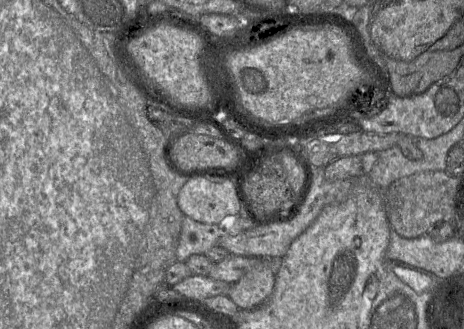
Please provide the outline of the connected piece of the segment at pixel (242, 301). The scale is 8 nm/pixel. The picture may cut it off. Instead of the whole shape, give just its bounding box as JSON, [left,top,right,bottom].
[228,258,275,309]

